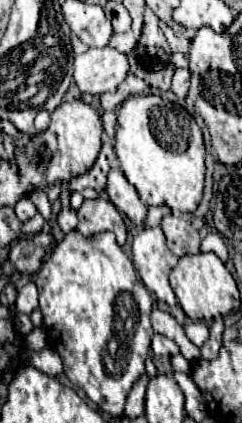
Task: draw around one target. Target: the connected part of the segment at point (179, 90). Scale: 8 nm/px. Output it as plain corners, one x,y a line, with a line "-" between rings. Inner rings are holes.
176,69
174,73
174,79
172,79
172,93
180,99
186,97
188,93
188,87
190,87
190,71
188,69

